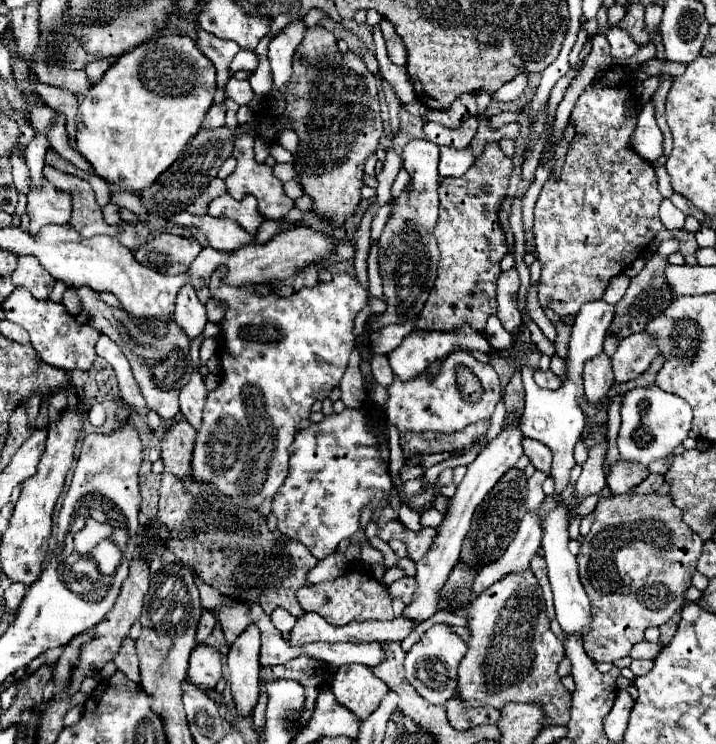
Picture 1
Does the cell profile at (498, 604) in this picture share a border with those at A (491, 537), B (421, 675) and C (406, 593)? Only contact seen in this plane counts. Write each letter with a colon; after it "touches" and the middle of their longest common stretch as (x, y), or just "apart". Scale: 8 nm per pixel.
A: apart
B: touches (457, 668)
C: apart

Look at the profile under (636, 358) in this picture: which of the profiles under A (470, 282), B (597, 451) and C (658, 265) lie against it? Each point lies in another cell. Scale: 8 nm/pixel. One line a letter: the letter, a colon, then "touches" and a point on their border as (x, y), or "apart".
A: apart
B: apart
C: touches (624, 338)

